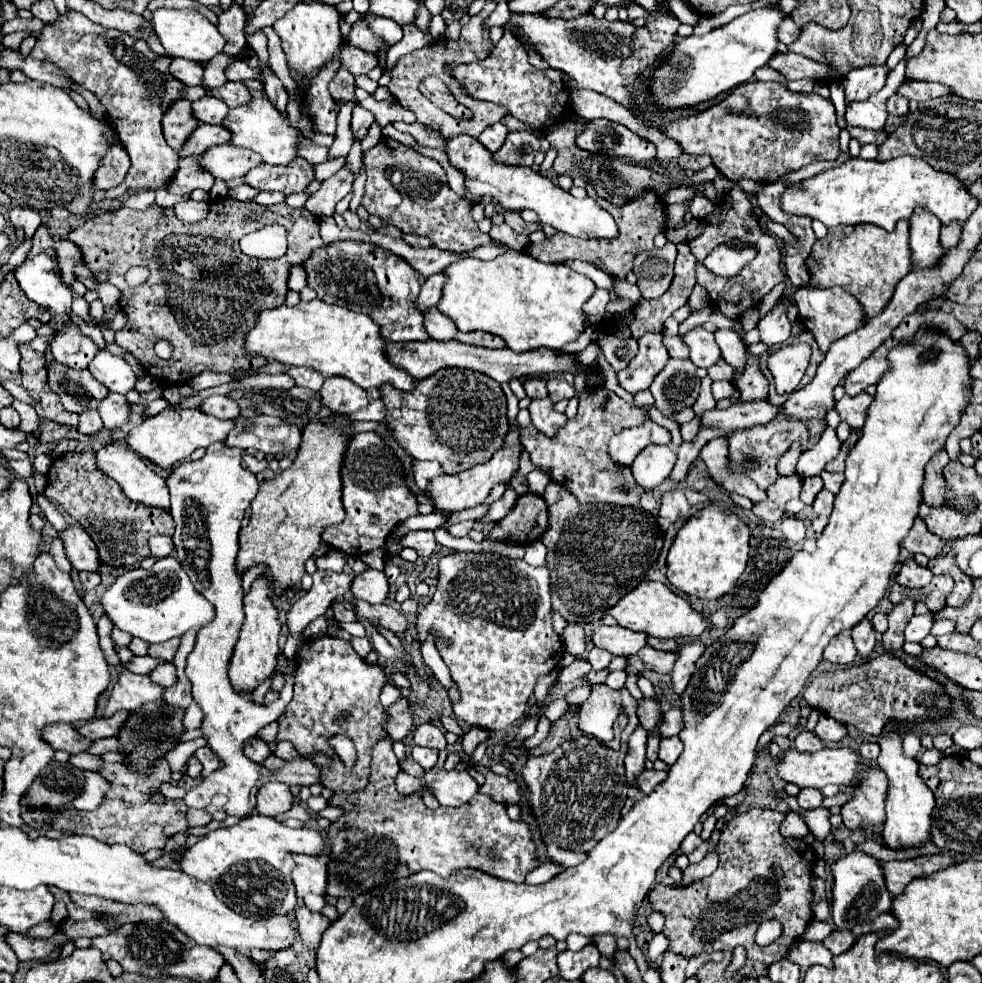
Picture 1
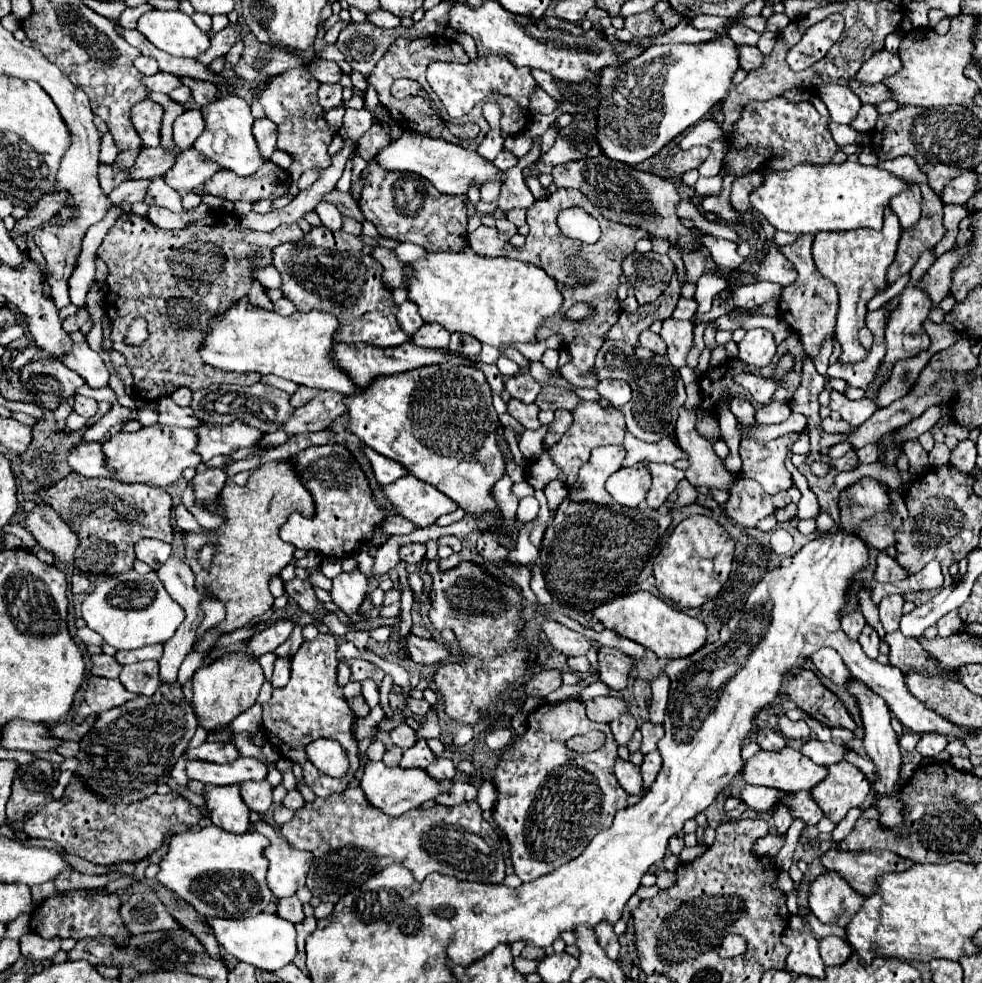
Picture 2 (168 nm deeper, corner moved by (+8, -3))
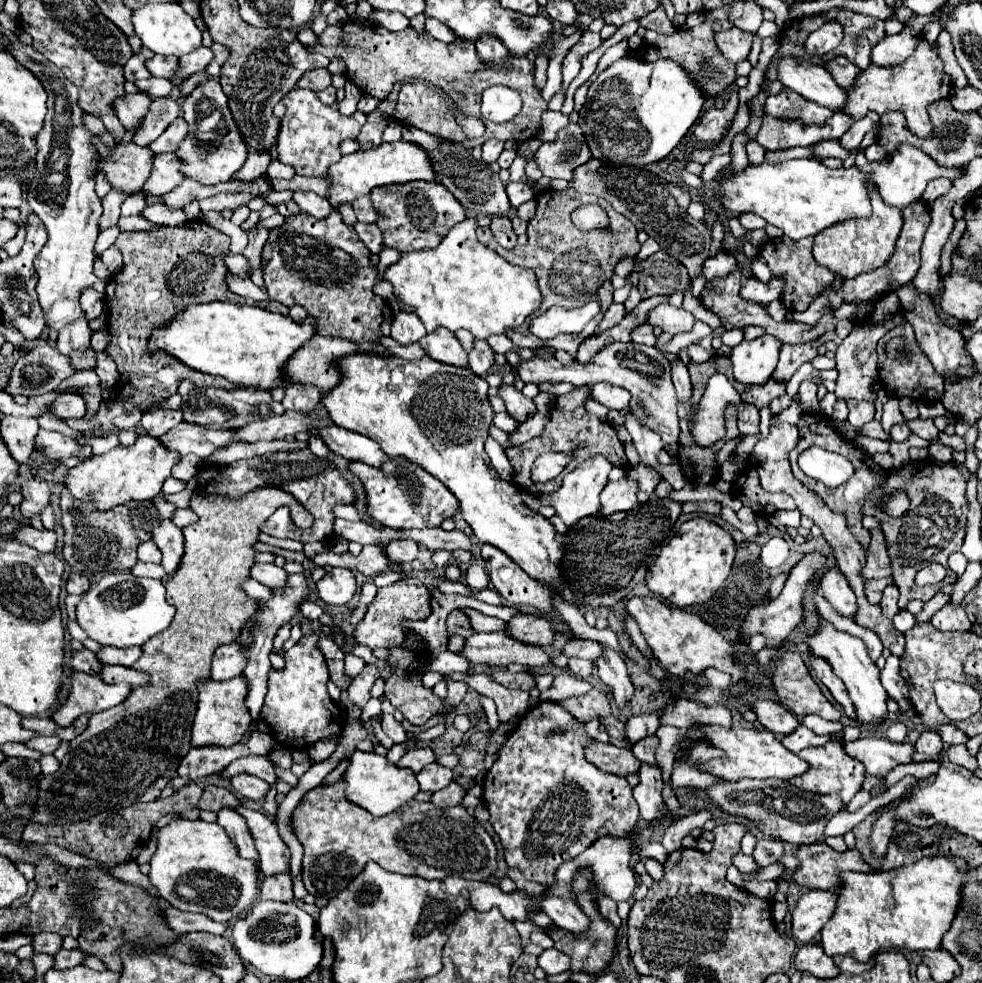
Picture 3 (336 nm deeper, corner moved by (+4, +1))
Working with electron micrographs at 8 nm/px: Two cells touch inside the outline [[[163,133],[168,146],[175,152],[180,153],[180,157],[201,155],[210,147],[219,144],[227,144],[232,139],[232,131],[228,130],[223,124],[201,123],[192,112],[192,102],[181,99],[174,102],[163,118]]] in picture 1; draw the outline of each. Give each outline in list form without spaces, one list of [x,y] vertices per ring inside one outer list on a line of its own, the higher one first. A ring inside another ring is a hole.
[[[181,99],[174,102],[163,118],[163,133],[168,146],[175,152],[181,152],[188,138],[201,122],[192,112],[192,102]]]
[[[201,123],[188,138],[187,145],[184,145],[184,149],[180,152],[180,157],[204,154],[210,147],[227,144],[230,139],[232,139],[232,131],[222,123]]]

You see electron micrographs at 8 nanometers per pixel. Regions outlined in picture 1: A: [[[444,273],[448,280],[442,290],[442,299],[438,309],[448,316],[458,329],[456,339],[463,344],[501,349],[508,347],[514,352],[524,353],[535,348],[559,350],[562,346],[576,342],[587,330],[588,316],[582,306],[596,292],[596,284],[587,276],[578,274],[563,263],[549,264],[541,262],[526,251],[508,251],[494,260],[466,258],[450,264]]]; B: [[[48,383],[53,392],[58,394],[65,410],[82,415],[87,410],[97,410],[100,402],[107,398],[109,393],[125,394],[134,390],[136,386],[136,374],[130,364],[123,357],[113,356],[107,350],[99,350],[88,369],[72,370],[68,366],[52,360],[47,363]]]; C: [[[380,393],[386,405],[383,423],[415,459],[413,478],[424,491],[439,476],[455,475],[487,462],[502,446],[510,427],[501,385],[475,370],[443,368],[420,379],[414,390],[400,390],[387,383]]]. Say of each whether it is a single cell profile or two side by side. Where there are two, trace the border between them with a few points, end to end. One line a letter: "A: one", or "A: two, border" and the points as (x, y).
A: two, border (459, 331), (486, 331), (497, 335), (507, 346)
B: two, border (86, 369), (99, 381), (110, 392)
C: two, border (414, 460), (437, 461), (445, 474)

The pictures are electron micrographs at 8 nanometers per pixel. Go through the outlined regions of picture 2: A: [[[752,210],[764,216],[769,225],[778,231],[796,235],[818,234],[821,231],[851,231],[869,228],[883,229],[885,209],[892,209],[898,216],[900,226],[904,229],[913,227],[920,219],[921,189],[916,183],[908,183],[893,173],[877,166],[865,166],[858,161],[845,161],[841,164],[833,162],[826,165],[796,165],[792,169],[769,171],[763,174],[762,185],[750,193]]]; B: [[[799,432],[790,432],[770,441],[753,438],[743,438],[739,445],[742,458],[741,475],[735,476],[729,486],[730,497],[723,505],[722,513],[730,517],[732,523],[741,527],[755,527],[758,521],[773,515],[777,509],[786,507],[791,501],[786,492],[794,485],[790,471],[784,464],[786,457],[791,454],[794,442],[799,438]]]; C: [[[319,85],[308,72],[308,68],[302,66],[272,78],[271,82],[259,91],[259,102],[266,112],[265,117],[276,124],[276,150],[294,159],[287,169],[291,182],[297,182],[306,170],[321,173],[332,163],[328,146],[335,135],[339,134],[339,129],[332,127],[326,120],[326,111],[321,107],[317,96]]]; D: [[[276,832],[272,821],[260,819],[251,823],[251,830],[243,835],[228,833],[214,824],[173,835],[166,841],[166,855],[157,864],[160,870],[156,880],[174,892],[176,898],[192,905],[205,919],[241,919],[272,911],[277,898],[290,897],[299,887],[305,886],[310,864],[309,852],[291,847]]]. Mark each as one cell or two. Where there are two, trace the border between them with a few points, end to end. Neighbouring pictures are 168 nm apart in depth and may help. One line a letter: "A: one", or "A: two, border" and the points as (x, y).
A: two, border (909, 183), (888, 201), (887, 205), (889, 207)
B: two, border (741, 474), (754, 479), (770, 494), (776, 494), (781, 490), (785, 491)
C: one
D: two, border (251, 830), (267, 839), (268, 844), (262, 851), (268, 862), (265, 880), (277, 897)

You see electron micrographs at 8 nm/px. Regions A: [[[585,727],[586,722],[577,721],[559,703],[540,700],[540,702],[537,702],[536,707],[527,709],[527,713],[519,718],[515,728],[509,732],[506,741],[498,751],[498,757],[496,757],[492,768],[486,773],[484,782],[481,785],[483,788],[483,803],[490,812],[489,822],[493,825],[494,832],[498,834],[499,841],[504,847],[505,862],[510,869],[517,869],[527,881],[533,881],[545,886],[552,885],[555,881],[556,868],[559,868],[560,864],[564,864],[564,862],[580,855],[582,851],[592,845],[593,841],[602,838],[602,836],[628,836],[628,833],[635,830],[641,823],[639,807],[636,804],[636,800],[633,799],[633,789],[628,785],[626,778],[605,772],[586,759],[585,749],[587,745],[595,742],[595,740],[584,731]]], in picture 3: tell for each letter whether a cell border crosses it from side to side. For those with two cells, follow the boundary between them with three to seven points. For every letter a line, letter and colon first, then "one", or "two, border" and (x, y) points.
A: one

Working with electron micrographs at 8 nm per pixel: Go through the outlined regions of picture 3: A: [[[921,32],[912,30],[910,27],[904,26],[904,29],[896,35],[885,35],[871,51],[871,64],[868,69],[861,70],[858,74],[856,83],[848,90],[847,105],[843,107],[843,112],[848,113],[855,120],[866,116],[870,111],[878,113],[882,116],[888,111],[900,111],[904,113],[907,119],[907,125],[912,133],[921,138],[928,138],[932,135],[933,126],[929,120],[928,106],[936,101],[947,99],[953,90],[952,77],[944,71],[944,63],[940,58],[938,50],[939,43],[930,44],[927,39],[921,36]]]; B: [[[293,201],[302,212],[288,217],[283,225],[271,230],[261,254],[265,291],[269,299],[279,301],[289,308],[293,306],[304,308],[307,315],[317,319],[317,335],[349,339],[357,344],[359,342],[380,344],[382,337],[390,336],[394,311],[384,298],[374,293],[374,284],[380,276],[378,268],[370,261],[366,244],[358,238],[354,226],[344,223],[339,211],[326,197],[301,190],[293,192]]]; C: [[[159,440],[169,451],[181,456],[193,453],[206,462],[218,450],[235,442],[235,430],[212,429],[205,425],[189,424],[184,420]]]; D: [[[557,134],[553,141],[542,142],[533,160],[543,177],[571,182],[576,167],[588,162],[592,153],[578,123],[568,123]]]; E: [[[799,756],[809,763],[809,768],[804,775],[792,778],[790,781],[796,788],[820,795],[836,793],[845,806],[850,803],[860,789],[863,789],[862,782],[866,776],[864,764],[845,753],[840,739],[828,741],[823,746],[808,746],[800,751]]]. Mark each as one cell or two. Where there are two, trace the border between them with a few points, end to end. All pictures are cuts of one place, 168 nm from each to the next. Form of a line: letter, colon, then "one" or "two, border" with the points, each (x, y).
A: two, border (921, 36), (919, 43), (901, 63), (888, 67), (871, 64)
B: two, border (335, 209), (325, 217), (319, 218), (307, 212), (302, 212)
C: one
D: one
E: one

